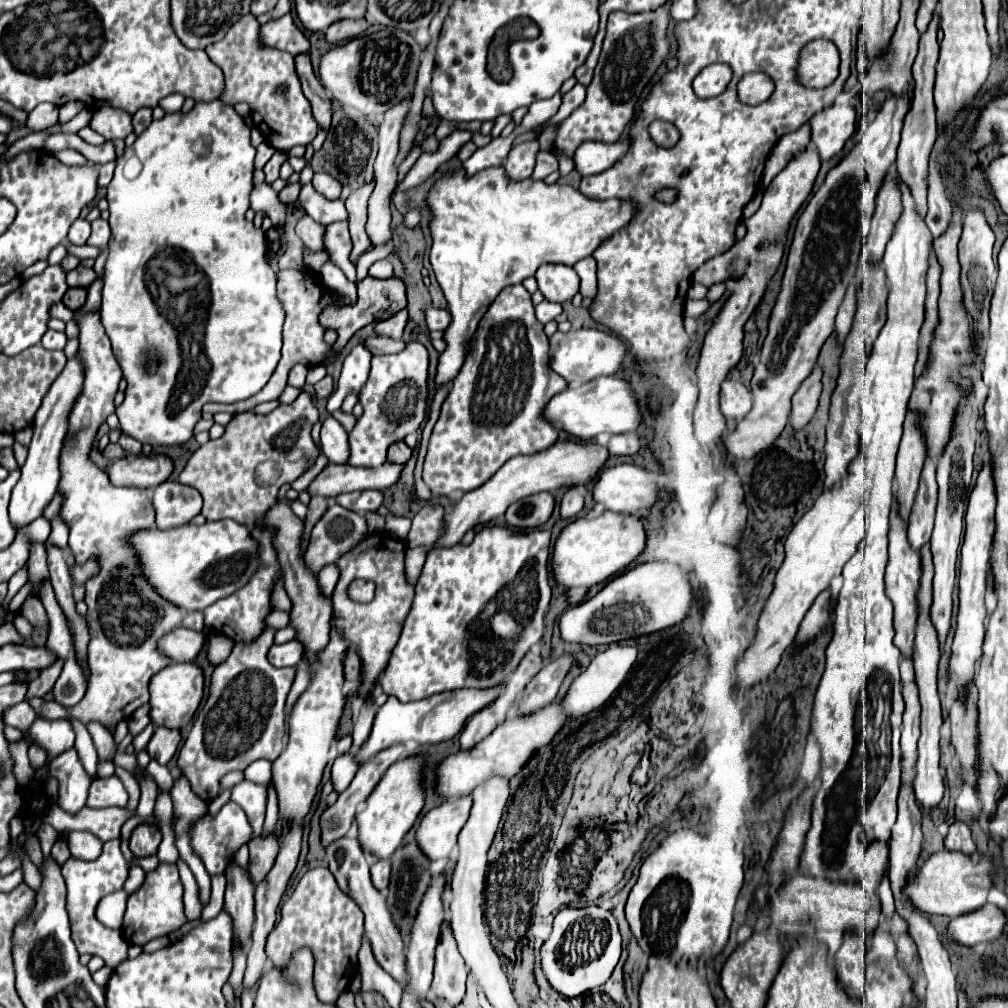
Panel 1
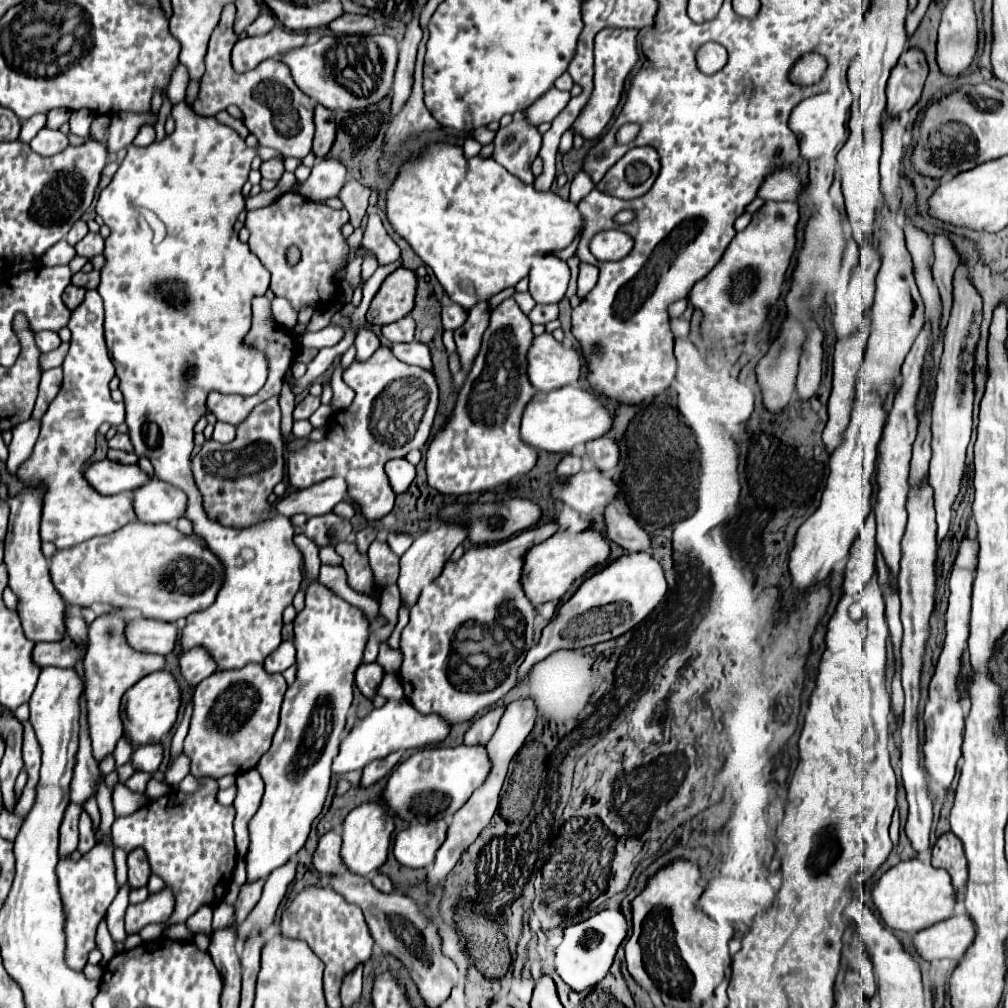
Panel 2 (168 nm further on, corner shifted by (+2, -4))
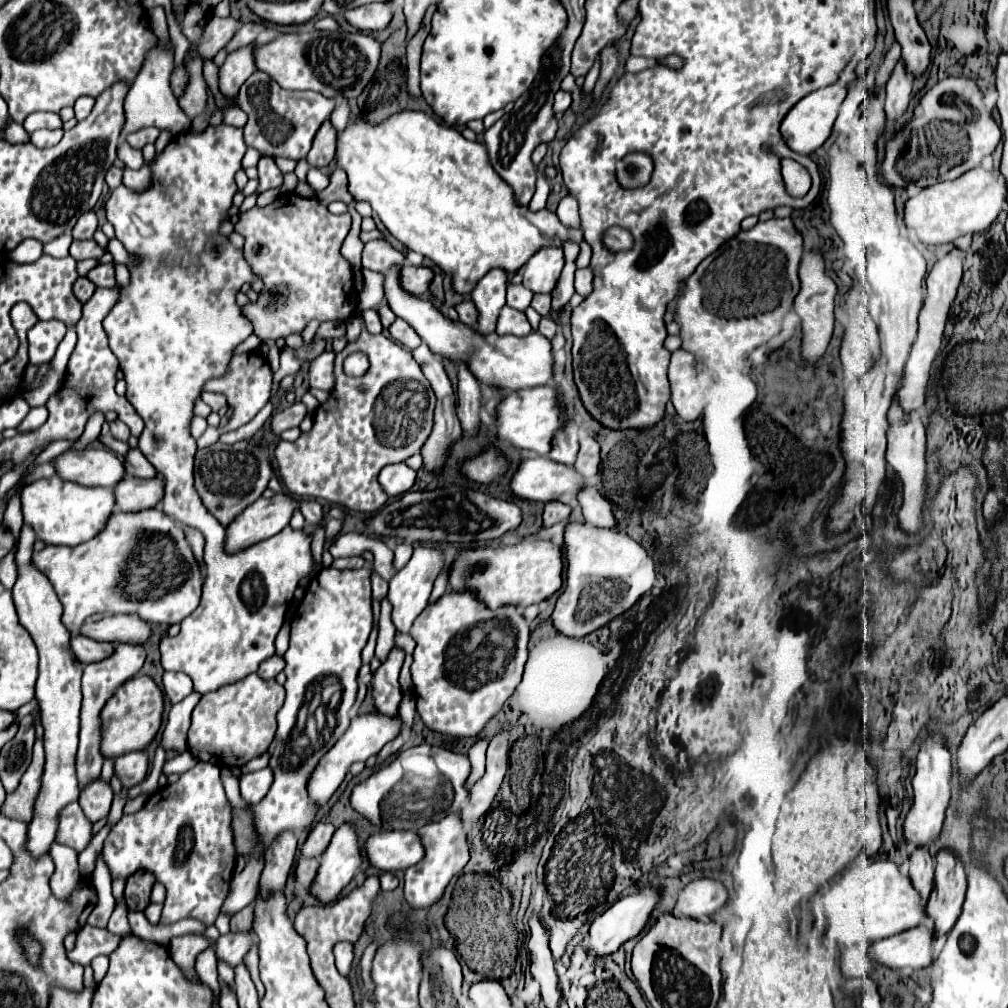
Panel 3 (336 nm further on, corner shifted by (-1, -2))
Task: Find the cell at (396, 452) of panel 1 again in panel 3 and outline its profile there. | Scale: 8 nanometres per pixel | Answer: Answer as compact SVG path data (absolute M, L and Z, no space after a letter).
M390 464L378 474L378 482L388 496L406 494L414 486L414 480L416 480L416 472L406 464Z

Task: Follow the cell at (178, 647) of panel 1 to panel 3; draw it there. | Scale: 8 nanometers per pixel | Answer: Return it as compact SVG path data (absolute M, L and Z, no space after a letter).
M118 614L118 616L104 616L98 622L84 622L78 634L104 642L144 644L150 636L150 626L142 618L136 618L132 614Z

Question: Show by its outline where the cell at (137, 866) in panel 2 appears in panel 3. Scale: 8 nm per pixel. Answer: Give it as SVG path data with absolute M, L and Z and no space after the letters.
M134 874L134 878L128 878L126 882L126 904L128 910L142 912L150 904L150 890L152 890L154 878L152 874Z

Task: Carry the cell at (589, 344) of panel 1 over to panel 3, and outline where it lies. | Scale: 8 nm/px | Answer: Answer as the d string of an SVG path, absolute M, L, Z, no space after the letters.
M378 238L372 242L366 242L362 251L362 268L374 270L384 276L384 300L390 306L390 310L406 320L414 332L428 344L430 352L434 356L466 364L468 370L480 380L484 386L500 388L500 390L520 390L520 388L532 388L548 384L552 378L552 346L546 336L540 332L530 332L528 336L500 336L496 332L480 334L474 328L454 322L448 316L444 316L432 302L432 298L424 296L412 296L400 286L400 268L404 264L404 254L398 252L388 240Z

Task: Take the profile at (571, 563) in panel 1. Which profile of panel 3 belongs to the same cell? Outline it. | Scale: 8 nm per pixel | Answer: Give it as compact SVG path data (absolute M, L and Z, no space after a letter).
M522 540L514 546L494 548L468 548L458 554L456 560L448 566L448 586L454 592L470 590L476 600L486 604L490 610L500 606L520 606L538 604L550 598L562 586L562 552L550 540Z

